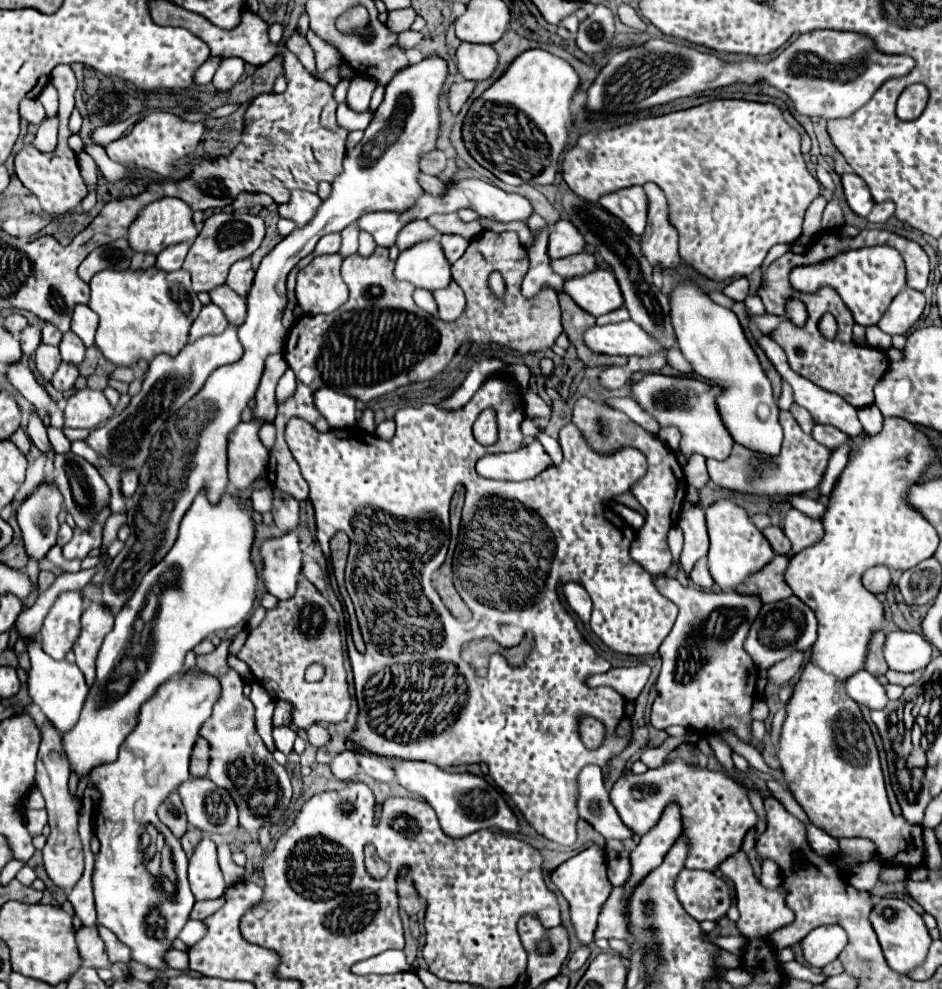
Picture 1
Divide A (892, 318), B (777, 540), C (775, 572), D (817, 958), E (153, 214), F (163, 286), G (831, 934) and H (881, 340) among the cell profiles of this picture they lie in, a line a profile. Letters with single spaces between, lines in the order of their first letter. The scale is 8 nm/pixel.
A
B
C
D G
E
F
H

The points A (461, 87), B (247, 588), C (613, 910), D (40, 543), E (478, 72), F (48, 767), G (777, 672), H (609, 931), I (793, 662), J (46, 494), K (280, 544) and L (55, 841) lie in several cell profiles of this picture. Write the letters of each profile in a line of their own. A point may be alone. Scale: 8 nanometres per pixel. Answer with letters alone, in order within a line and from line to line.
A
B
C H
D J
E
F L
G I
K

